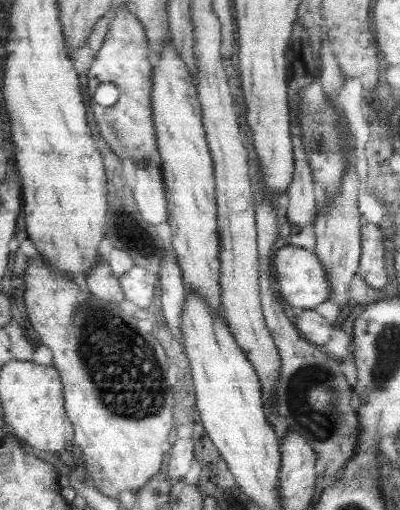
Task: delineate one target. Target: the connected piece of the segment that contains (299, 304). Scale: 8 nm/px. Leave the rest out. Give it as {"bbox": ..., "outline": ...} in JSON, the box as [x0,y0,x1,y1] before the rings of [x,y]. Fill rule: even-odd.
{"bbox":[273,246,331,311],"outline":[[[291,246],[280,247],[273,255],[273,279],[279,287],[279,297],[298,311],[315,310],[318,305],[329,301],[331,288],[327,282],[327,274],[321,266],[317,255],[304,248]]]}

